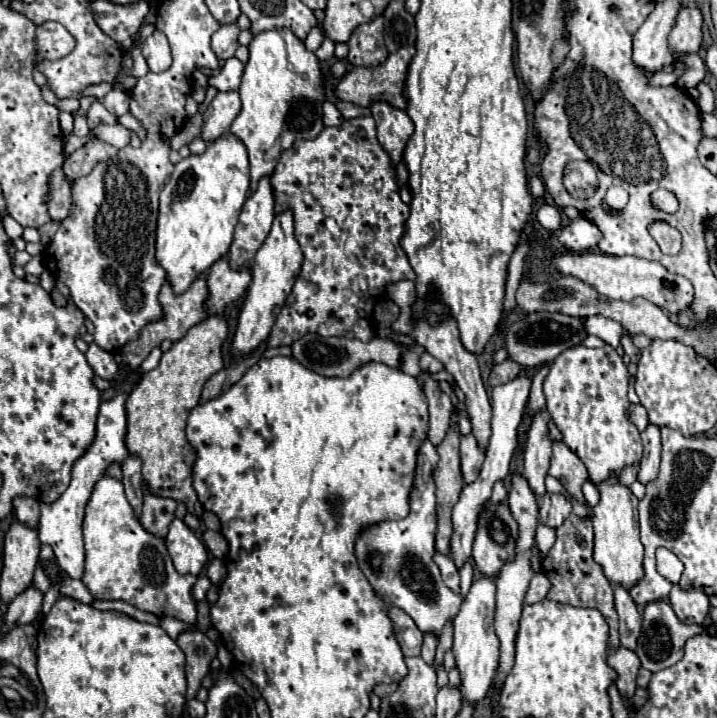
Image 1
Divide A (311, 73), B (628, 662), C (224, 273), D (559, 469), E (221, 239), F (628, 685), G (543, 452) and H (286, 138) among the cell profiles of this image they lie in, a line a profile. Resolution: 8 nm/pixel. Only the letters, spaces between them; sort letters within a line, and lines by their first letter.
A H
B F
C
D
E
G

